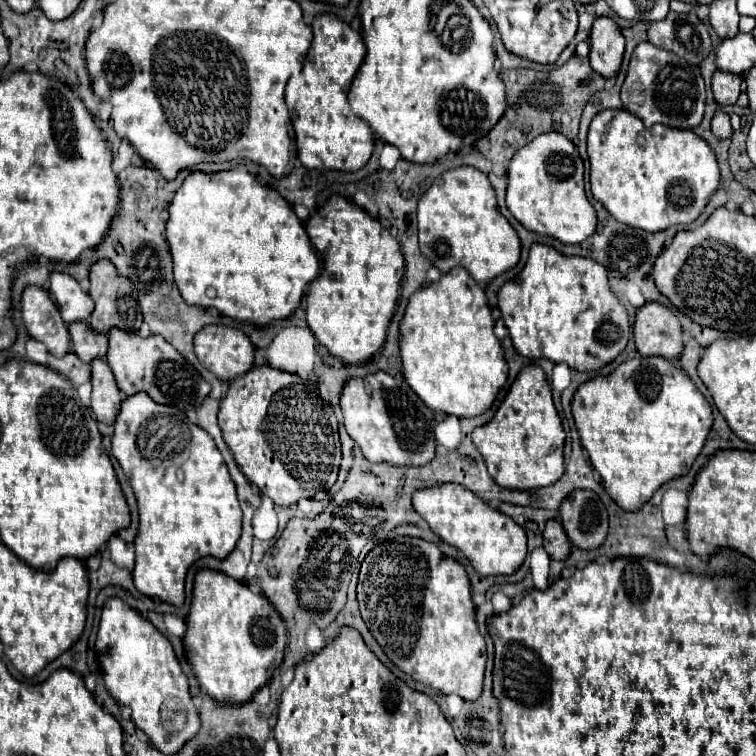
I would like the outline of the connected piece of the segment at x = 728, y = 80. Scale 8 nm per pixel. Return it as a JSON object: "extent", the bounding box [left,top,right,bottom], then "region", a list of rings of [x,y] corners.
{"extent":[711,71,741,105],"region":[[[715,71],[713,79],[711,79],[711,89],[713,89],[713,97],[719,105],[735,105],[737,97],[739,97],[739,85],[741,85],[741,77],[735,73],[727,73],[727,71]]]}

